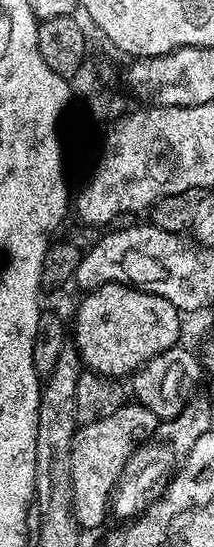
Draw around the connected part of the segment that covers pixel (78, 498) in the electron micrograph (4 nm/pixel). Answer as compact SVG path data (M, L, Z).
M126 403L119 407L119 411L78 428L71 447L71 491L73 514L82 530L97 529L104 523L105 516L110 516L112 488L124 464L137 447L154 436L158 422L159 418L147 411L147 407Z

